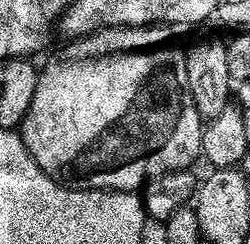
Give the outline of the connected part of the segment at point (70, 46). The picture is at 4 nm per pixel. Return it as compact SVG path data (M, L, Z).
M146 31L143 33L104 33L103 35L91 35L91 39L83 39L82 41L71 41L60 46L61 57L57 57L54 61L49 61L44 66L40 66L37 83L35 85L35 95L31 95L31 103L27 107L27 115L22 119L19 132L23 143L27 147L27 151L31 155L31 159L35 159L35 163L45 172L48 177L55 179L61 185L68 185L70 189L118 189L119 191L127 191L128 193L140 190L142 186L153 180L155 177L161 177L164 173L180 173L188 170L193 160L202 156L201 135L203 128L203 119L199 115L199 111L195 107L195 99L191 99L191 87L187 83L187 63L185 62L185 49L177 46L173 42L173 37L169 31Z

